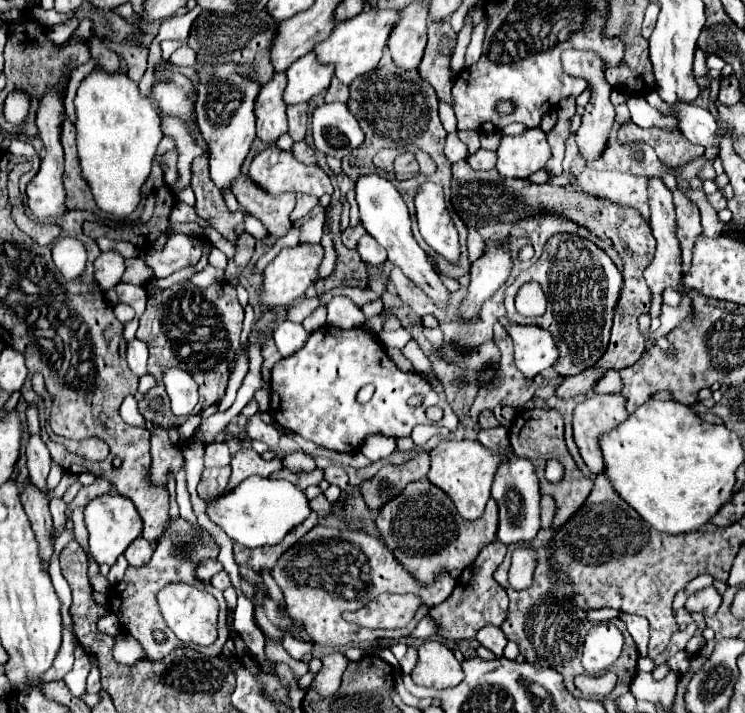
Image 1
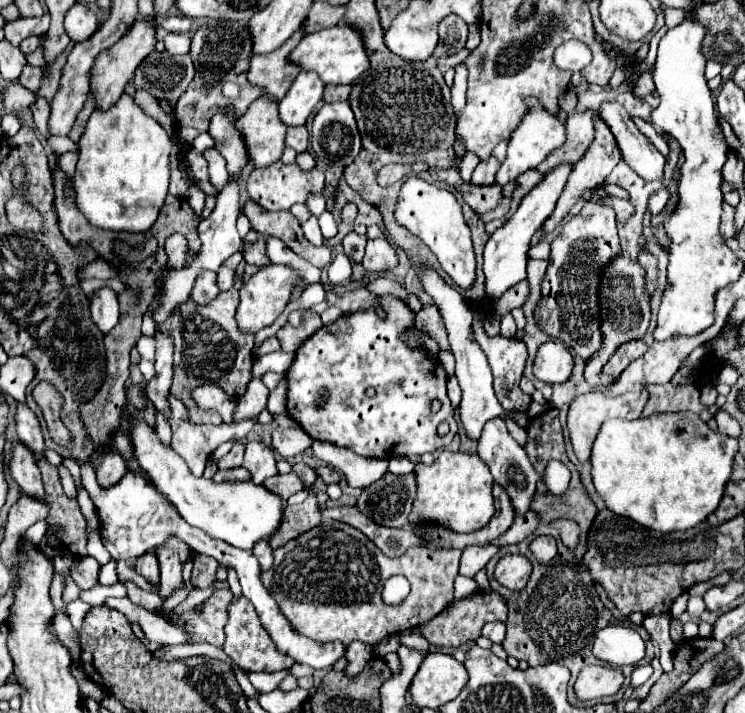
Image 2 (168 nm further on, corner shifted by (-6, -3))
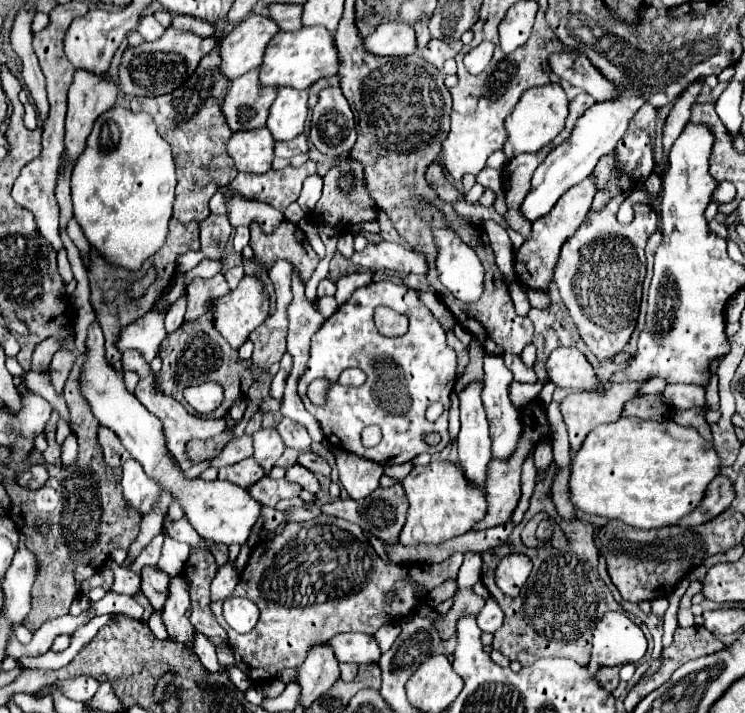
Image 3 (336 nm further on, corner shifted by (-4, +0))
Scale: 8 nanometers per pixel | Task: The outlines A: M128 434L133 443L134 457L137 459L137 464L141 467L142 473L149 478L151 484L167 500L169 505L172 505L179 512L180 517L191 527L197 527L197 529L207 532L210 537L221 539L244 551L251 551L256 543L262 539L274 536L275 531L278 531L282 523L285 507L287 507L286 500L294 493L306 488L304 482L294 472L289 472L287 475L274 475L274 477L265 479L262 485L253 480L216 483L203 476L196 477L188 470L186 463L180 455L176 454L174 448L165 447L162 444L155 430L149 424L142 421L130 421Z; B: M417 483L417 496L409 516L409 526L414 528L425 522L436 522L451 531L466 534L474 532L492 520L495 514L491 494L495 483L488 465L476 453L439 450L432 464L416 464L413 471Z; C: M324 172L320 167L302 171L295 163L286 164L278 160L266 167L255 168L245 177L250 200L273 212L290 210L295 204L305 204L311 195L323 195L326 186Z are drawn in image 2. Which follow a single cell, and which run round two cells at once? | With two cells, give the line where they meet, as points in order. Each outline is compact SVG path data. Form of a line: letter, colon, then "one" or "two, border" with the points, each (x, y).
A: two, border (262, 484), (274, 491), (285, 500)
B: one
C: one

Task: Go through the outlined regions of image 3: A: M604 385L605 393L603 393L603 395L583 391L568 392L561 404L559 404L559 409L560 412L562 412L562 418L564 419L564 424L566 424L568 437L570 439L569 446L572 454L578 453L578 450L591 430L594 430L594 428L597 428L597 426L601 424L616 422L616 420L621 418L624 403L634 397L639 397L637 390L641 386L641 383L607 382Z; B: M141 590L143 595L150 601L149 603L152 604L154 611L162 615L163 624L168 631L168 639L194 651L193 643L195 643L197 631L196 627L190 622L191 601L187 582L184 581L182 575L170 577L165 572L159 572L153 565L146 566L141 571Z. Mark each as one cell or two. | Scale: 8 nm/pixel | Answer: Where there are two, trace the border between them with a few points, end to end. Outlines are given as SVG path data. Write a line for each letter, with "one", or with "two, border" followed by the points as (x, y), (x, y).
A: one
B: two, border (171, 577), (168, 585), (168, 594), (162, 605), (161, 613)

